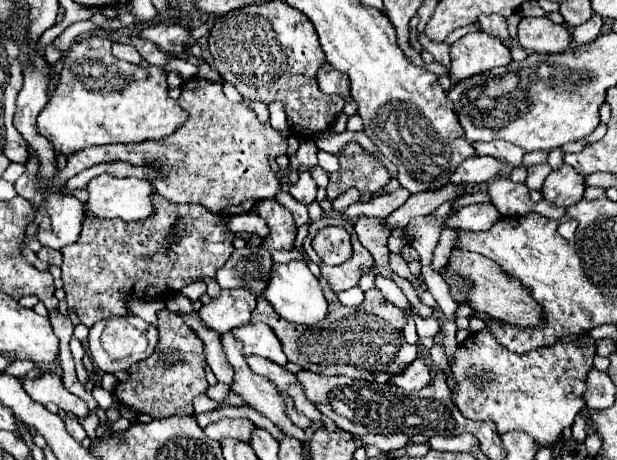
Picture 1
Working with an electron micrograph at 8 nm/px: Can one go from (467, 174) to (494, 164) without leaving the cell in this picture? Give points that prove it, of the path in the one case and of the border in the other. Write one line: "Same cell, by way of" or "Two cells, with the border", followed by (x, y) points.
Same cell, by way of (480, 171)

